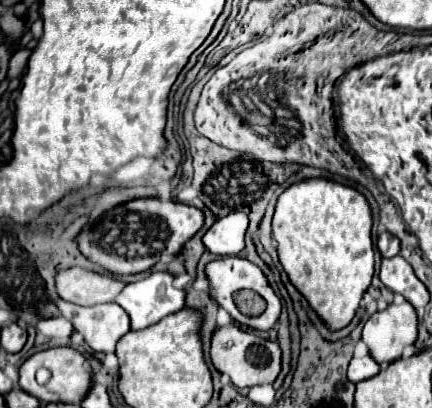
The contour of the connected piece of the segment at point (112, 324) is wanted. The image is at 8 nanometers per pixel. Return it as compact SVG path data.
M58 300L56 304L60 312L84 336L86 344L96 352L112 352L120 336L130 330L128 314L114 302L96 304L90 308L64 300Z

